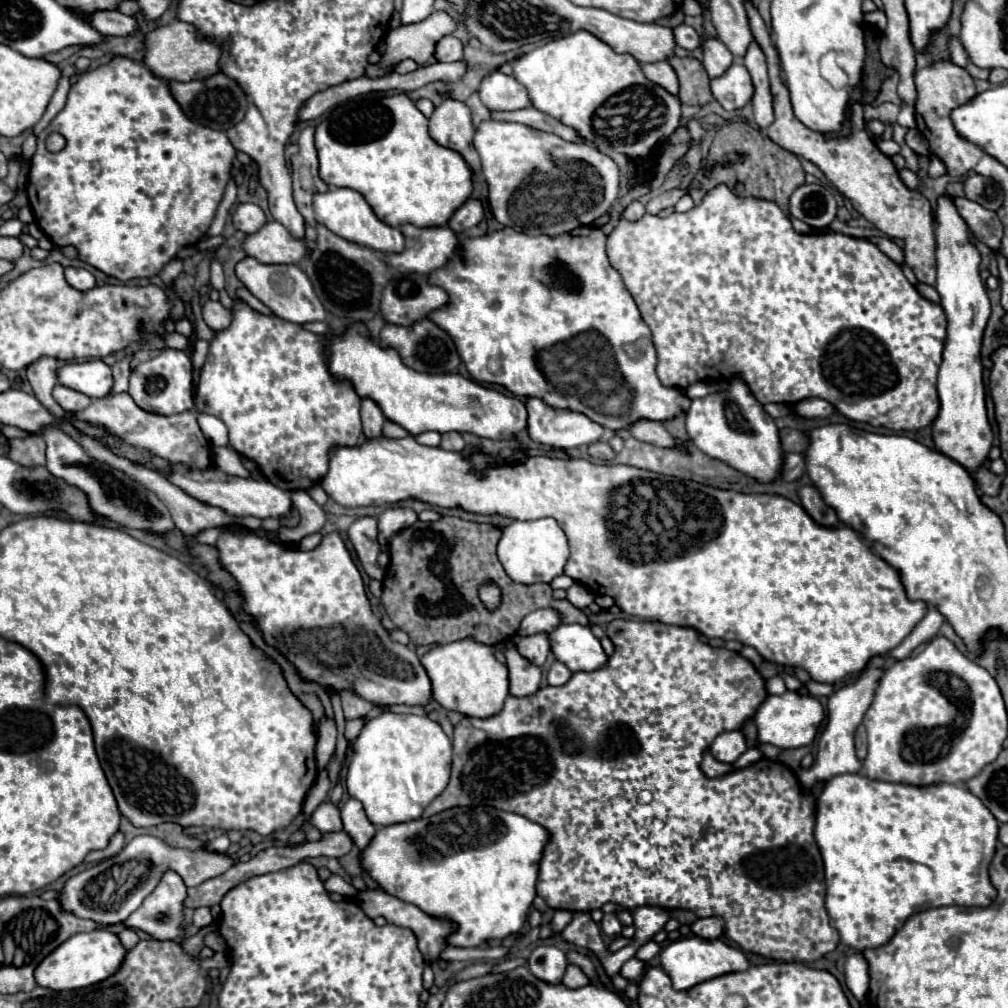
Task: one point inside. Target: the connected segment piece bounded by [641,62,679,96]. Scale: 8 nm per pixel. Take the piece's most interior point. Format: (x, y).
(661, 73)

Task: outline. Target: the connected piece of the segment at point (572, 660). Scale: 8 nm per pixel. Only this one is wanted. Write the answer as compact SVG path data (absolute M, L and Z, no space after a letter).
M561 624L551 634L551 650L571 672L593 672L605 666L609 656L589 626Z

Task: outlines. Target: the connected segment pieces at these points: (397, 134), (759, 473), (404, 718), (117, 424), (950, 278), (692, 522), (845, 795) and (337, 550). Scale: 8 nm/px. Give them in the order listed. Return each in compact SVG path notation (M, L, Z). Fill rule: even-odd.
M405 94L393 96L359 96L347 100L319 122L315 130L315 146L319 152L319 176L329 186L351 188L363 194L367 204L373 208L375 216L389 226L445 226L451 214L471 196L473 182L471 170L463 156L455 150L439 146L427 132L427 118L417 110L417 106Z
M729 378L727 384L727 390L707 394L691 402L689 410L685 412L687 434L703 454L723 460L735 470L757 478L759 482L769 482L777 478L779 466L783 464L783 452L775 420L763 410L763 404L751 394L743 378Z
M383 712L371 718L357 740L347 772L347 792L357 798L375 826L391 826L421 818L423 810L447 786L451 772L451 740L431 718Z
M107 394L103 398L95 398L87 410L75 412L75 418L83 418L83 422L91 422L91 426L103 426L103 430L111 430L111 434L119 434L123 442L131 442L131 446L139 446L153 456L159 456L169 462L169 466L183 464L195 470L207 470L211 466L211 444L203 436L195 412L181 412L173 416L161 416L141 410L135 400L123 394Z
M943 196L937 204L935 220L937 236L937 284L941 306L947 318L947 336L943 348L943 360L937 376L939 390L939 416L933 422L933 440L939 452L953 458L967 470L975 470L985 462L993 432L987 422L985 412L985 386L983 386L983 366L981 366L981 338L985 324L991 314L989 296L983 288L979 276L981 256L977 248L969 242L969 230L963 218L957 214L953 200Z
M379 436L365 440L361 446L337 446L329 454L329 470L327 474L319 480L319 486L341 506L345 508L355 508L355 506L369 506L369 504L395 504L399 500L407 498L417 498L423 502L429 502L433 506L443 506L443 508L453 508L461 506L467 512L479 512L479 514L501 514L509 516L515 520L531 520L531 518L555 518L557 524L563 528L571 556L565 566L565 574L571 576L573 580L581 582L587 586L595 596L595 602L600 608L611 608L613 600L615 604L631 616L643 618L643 620L655 620L663 624L675 624L675 626L693 626L695 630L703 632L707 638L721 638L721 640L737 640L745 646L753 646L765 660L781 664L785 668L803 668L811 674L815 682L841 682L849 674L861 672L867 662L873 656L885 656L893 648L897 648L903 638L917 626L917 622L927 614L929 606L921 600L911 602L905 594L905 588L901 584L899 572L889 566L883 558L879 558L867 544L865 540L851 530L849 526L837 526L837 528L827 528L817 524L801 504L791 502L789 498L777 496L777 494L741 494L735 490L717 490L709 488L691 480L679 480L671 476L661 476L649 470L633 468L633 466L603 466L603 464L591 464L587 460L553 460L545 456L535 456L529 458L525 464L503 464L499 468L491 468L483 474L471 474L469 472L471 464L469 458L461 456L459 452L447 452L441 448L431 448L417 444L413 436L405 436L399 440Z
M839 774L839 776L831 778L819 796L817 818L815 818L815 842L821 850L823 864L825 864L825 884L827 884L825 908L827 908L831 926L839 932L843 944L847 944L855 950L865 950L865 948L879 948L879 946L887 944L893 938L893 934L903 926L903 922L921 910L929 910L929 908L937 908L937 906L951 906L951 904L987 908L989 904L993 904L993 900L997 896L997 890L993 888L993 884L989 880L989 864L995 856L995 846L999 840L997 834L999 834L997 818L963 784L937 784L937 786L917 788L917 786L907 786L907 784L869 780L863 774Z
M223 532L217 540L217 548L223 566L235 576L243 590L245 612L257 620L265 642L291 660L305 680L315 680L335 692L341 688L353 690L357 696L373 704L407 704L423 708L433 700L431 680L421 666L419 656L407 646L393 642L381 620L371 612L361 574L337 532L323 536L321 544L311 552L273 544L255 532ZM333 628L341 630L339 634L329 636Z

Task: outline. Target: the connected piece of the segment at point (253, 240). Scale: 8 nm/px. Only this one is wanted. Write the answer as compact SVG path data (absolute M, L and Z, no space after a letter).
M267 222L241 242L247 256L263 264L295 264L307 252L305 240L295 240L279 222Z

